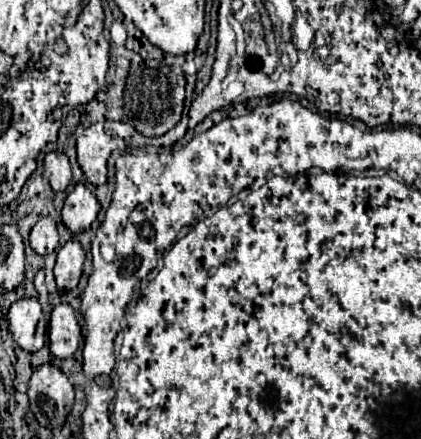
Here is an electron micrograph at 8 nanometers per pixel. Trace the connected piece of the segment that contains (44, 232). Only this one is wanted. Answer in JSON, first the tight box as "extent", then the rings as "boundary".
{"extent":[30,216,58,254],"boundary":[[[42,216],[34,224],[30,232],[30,246],[38,254],[48,254],[58,248],[58,230],[56,230],[56,222],[50,216]]]}

